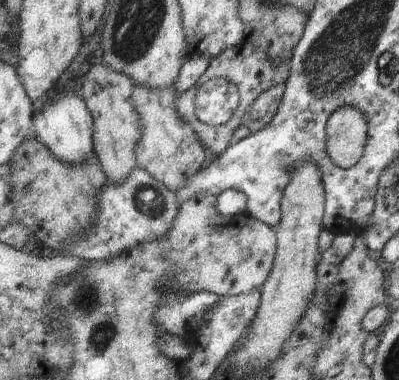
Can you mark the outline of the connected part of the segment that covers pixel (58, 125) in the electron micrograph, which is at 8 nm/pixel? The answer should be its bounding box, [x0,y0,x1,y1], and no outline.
[33,92,95,165]

